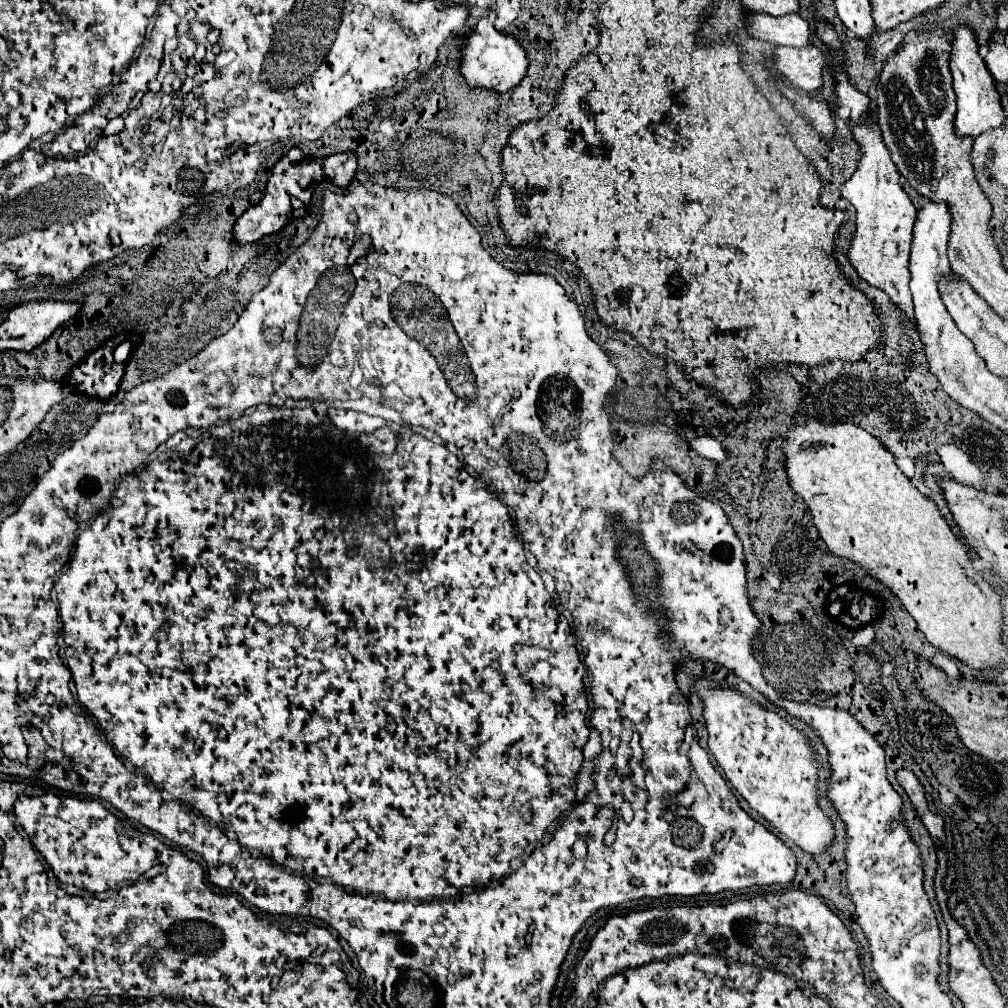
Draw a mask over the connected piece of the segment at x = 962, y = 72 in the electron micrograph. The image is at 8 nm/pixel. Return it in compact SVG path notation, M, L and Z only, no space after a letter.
M969 26L953 28L953 50L949 58L949 70L953 76L953 88L957 94L957 114L955 114L955 130L961 136L979 136L983 130L999 128L1005 122L1005 112L999 104L999 92L995 88L995 80L991 72L987 72L985 60L979 56L979 44L975 30Z

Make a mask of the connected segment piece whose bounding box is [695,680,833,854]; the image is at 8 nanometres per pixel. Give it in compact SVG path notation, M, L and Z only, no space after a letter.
M701 680L695 684L697 694L705 702L705 724L709 730L709 750L713 752L715 760L723 768L727 780L733 784L733 788L749 802L749 806L759 812L775 830L791 838L799 848L821 854L825 846L831 844L831 822L821 812L817 804L817 762L815 752L807 744L807 738L797 732L791 724L787 724L781 716L763 710L759 704L739 696L735 690L719 690L717 684Z

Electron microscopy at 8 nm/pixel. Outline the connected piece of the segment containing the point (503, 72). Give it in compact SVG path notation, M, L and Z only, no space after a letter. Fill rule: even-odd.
M491 14L481 18L477 22L475 30L471 32L471 36L465 40L465 44L461 48L461 58L459 58L459 72L465 78L469 88L507 92L523 80L529 62L525 58L525 50L521 48L521 44L515 38L497 32L493 28L493 20L495 20L495 16L491 16Z

